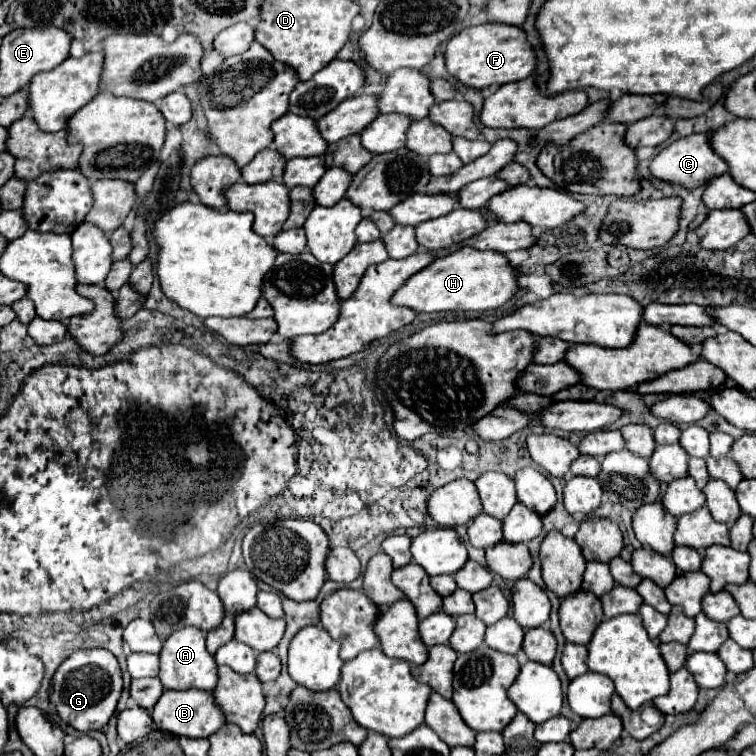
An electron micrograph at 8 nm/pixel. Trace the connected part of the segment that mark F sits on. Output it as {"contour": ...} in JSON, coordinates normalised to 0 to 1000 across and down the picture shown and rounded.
{"contour":[[[638,30],[630,36],[616,36],[601,46],[587,67],[590,94],[606,104],[611,112],[624,118],[643,118],[648,112],[669,112],[677,107],[690,107],[701,102],[709,89],[709,75],[696,54],[696,44],[677,33],[648,33]]]}

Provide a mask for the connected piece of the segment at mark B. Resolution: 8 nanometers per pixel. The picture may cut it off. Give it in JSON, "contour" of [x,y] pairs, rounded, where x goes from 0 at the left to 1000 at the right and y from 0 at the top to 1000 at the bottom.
{"contour":[[[220,911],[209,925],[209,933],[204,933],[201,948],[204,948],[204,959],[212,967],[243,972],[251,978],[275,978],[299,956],[299,948],[291,933],[283,927],[280,914],[267,914],[267,911],[243,911],[243,914]]]}

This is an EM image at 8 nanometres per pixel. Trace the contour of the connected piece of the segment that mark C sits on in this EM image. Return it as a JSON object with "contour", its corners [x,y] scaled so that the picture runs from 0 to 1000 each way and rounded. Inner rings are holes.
{"contour":[[[921,176],[921,179],[902,181],[897,187],[886,189],[884,194],[878,194],[860,216],[860,229],[862,229],[862,234],[868,234],[873,239],[899,245],[899,247],[915,253],[915,250],[929,247],[929,242],[939,242],[944,234],[963,229],[963,224],[960,224],[960,216],[955,210],[950,210],[950,205],[939,197],[937,176]]]}

